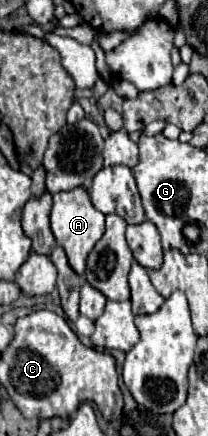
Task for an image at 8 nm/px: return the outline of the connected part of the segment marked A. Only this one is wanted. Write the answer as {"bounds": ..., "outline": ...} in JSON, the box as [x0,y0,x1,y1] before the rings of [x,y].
{"bounds":[50,186,104,274],"outline":[[[78,186],[68,192],[56,192],[54,194],[54,206],[50,212],[50,226],[56,238],[56,244],[60,244],[68,256],[68,262],[78,274],[84,274],[86,256],[94,248],[94,244],[104,234],[104,214],[92,206],[90,194],[84,186]]]}

